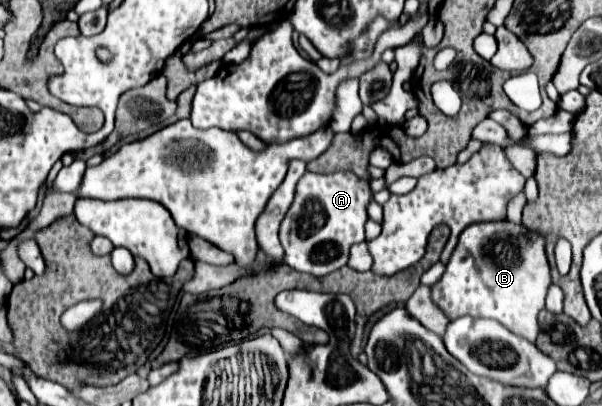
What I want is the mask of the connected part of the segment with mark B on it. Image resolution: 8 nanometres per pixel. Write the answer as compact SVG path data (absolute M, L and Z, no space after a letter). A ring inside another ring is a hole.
M511 221L473 223L461 235L447 263L445 275L431 287L433 301L453 321L457 317L485 317L505 325L515 335L535 343L539 335L537 315L545 309L551 269L545 255L545 237Z

